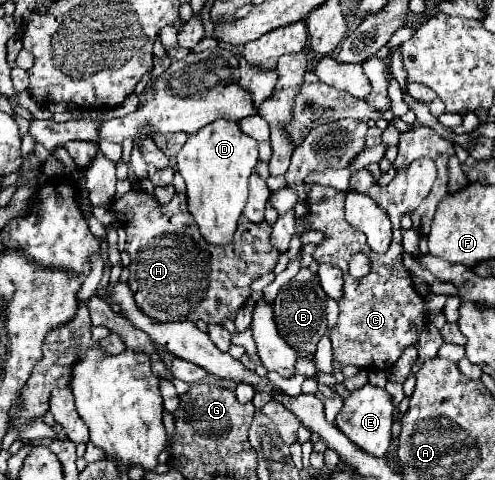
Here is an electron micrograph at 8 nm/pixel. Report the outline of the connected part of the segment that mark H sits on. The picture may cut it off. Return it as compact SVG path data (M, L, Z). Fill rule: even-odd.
M131 190L123 194L121 198L115 198L115 202L111 204L111 210L127 230L127 252L133 258L129 264L131 276L127 284L133 292L135 304L139 306L143 314L145 312L177 312L177 306L185 306L185 308L195 308L193 312L197 314L193 314L191 318L193 322L203 320L207 324L209 322L221 324L225 318L233 320L237 310L251 296L251 282L267 272L273 272L279 258L279 252L273 250L269 242L271 226L267 222L253 224L243 216L239 218L239 226L231 244L227 246L207 244L187 210L187 196L183 192L175 192L171 202L163 206L151 194L141 192L141 190Z

